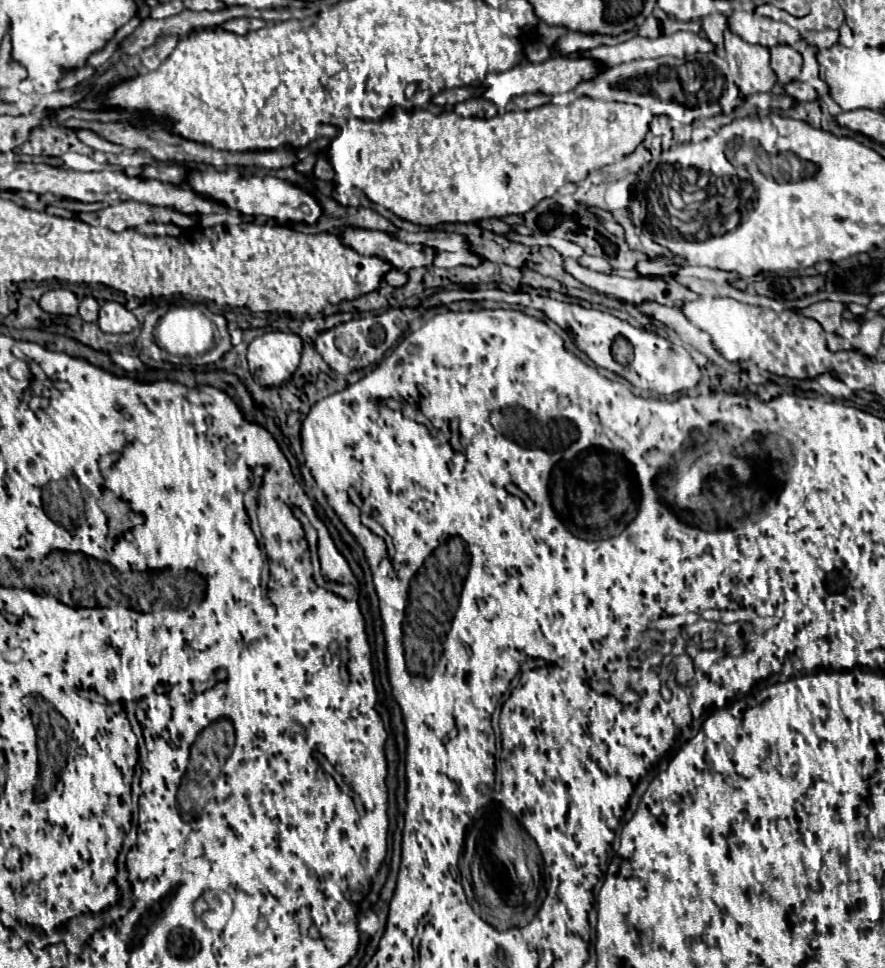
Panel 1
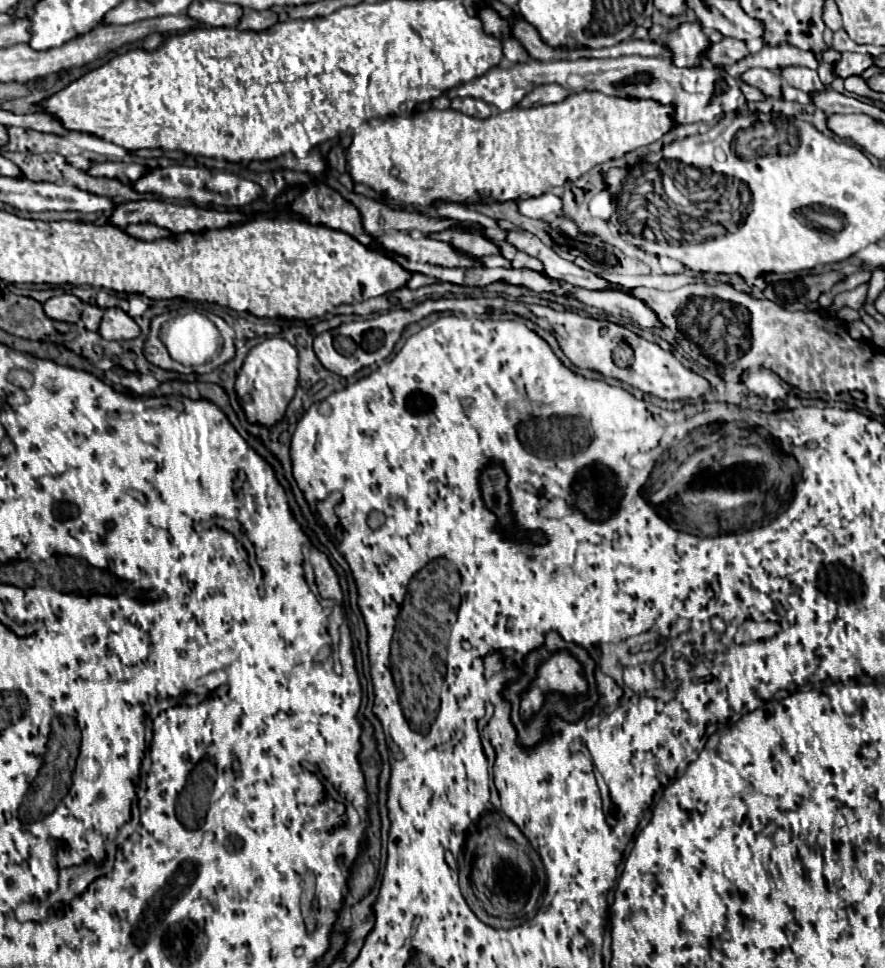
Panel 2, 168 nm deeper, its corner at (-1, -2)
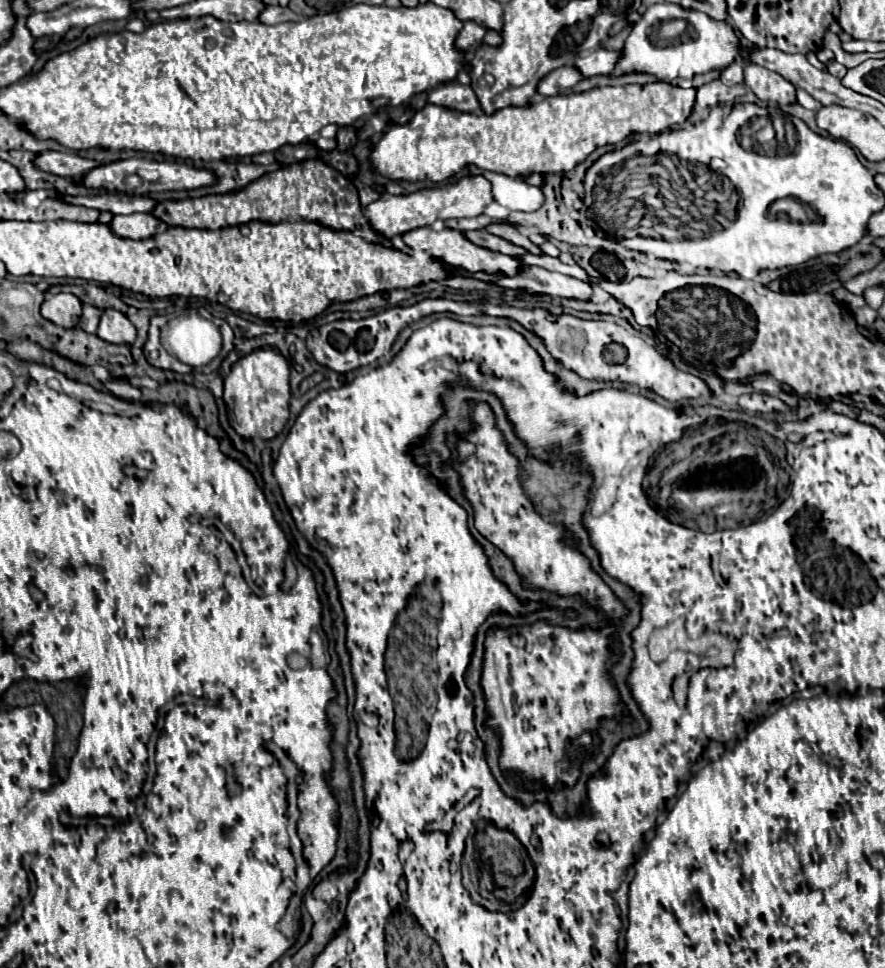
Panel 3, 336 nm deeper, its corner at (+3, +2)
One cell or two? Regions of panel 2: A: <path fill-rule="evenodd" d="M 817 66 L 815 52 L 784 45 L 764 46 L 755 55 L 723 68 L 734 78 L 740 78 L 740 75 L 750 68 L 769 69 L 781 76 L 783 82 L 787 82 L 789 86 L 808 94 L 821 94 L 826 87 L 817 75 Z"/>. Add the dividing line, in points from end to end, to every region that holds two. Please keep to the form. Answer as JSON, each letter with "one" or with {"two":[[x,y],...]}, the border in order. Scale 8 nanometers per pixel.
{"A":{"two":[[815,70],[807,66],[788,65],[783,66],[779,70],[780,75]]}}

